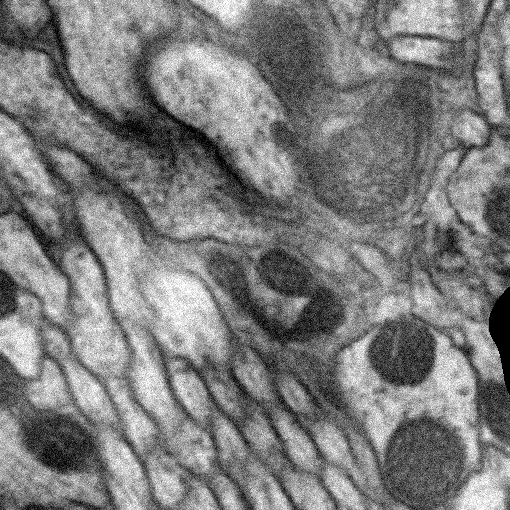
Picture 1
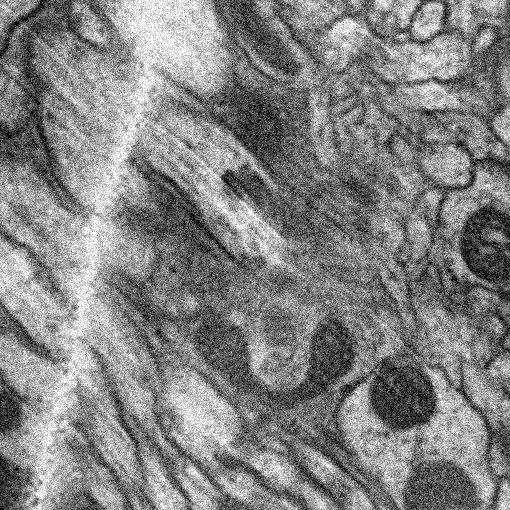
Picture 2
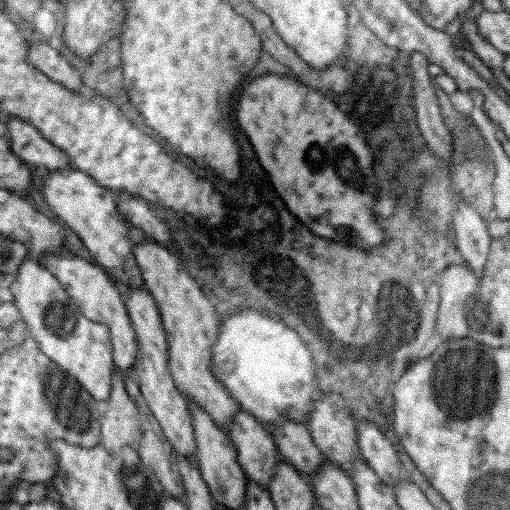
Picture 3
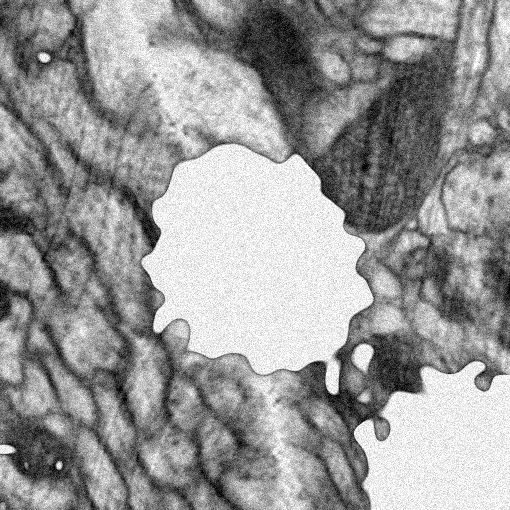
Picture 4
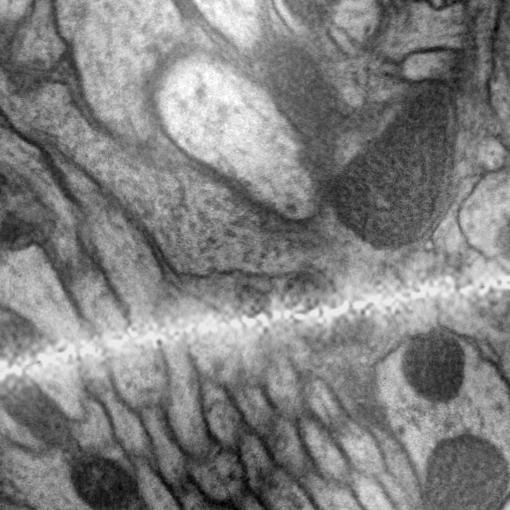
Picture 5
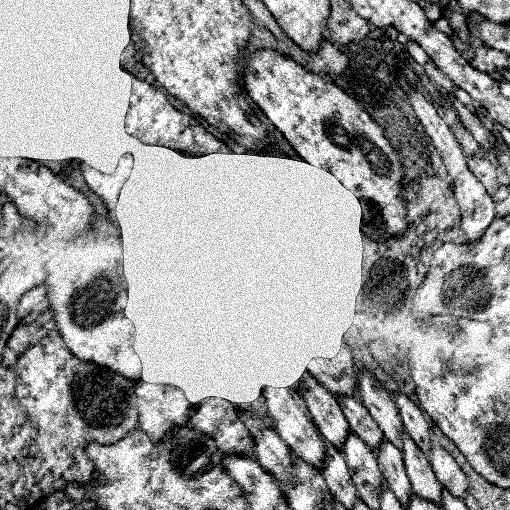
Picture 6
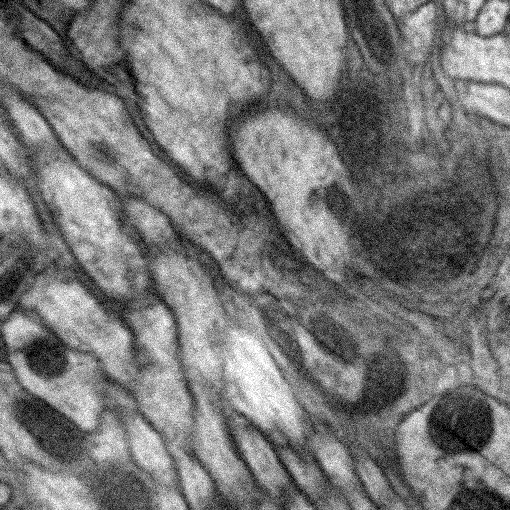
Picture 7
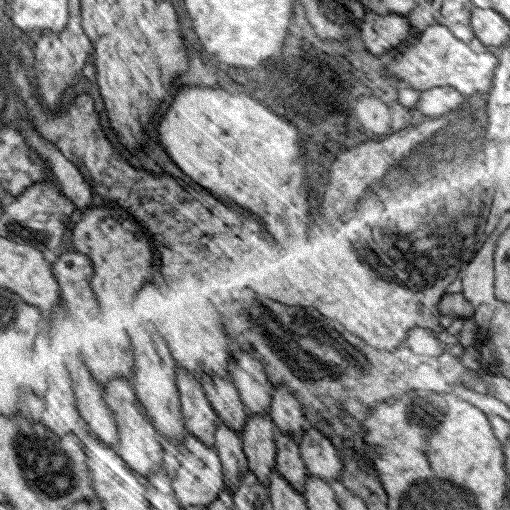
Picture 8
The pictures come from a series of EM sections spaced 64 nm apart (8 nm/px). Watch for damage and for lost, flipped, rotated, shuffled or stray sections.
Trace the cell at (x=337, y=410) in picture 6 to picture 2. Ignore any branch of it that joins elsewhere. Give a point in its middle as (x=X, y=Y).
(x=202, y=494)

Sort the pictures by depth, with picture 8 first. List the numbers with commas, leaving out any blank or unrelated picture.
8, 4, 5, 1, 7, 2, 3, 6

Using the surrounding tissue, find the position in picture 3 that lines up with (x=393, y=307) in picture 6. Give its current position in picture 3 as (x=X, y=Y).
(x=409, y=332)

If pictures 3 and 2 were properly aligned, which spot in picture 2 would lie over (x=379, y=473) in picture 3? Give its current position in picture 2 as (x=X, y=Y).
(x=334, y=496)

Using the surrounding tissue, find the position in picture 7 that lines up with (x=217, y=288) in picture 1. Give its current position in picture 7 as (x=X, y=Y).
(x=274, y=346)

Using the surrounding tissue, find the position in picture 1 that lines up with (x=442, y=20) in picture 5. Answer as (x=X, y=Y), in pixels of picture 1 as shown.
(x=429, y=10)

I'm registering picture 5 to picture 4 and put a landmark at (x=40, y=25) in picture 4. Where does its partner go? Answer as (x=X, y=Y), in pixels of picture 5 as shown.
(x=31, y=55)

